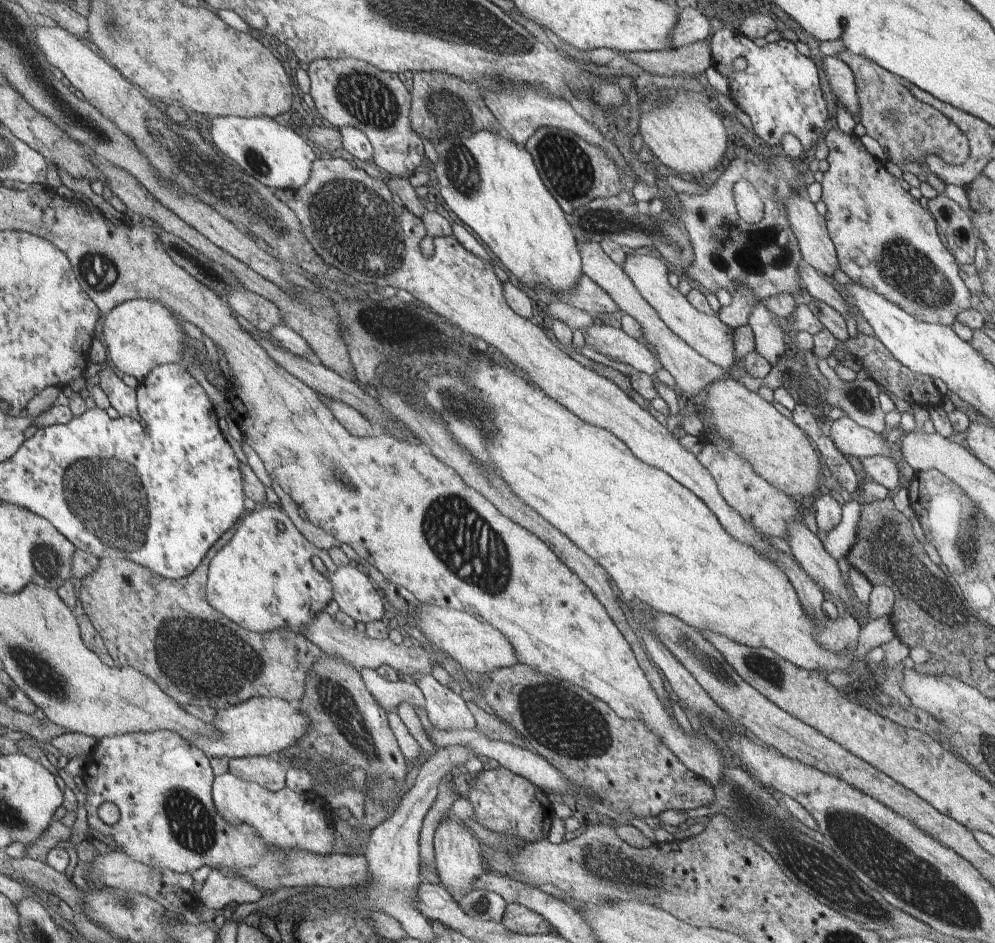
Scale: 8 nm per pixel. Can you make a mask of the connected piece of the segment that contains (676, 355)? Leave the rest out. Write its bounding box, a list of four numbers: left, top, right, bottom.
[578,239,755,399]

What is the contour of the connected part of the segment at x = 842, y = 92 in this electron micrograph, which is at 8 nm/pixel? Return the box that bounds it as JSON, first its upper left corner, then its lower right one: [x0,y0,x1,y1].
[823,57,859,118]

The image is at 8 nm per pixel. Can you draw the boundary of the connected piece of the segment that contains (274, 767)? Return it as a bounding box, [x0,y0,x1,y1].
[229,756,287,791]

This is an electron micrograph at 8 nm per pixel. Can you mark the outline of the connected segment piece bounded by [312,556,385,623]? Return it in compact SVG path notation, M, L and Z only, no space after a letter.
M314 556L314 568L328 576L332 582L332 599L339 608L346 612L355 622L376 622L384 616L382 592L371 577L354 564L337 566L336 572L328 572L325 564Z

